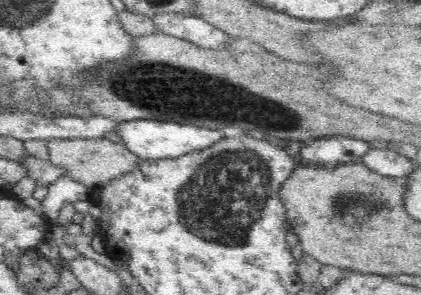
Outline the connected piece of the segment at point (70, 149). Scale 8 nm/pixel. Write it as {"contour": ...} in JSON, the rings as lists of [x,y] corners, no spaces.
{"contour":[[[49,139],[47,141],[49,161],[66,169],[66,176],[80,180],[93,188],[120,179],[122,175],[140,167],[143,159],[130,151],[126,144],[106,139]]]}

